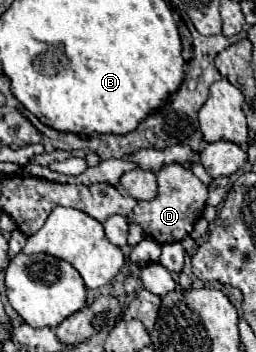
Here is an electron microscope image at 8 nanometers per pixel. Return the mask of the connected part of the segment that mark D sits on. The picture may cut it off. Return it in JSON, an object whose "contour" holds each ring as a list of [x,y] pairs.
{"contour":[[[167,165],[157,173],[157,197],[151,201],[137,201],[135,209],[127,215],[127,221],[137,223],[143,233],[151,235],[151,239],[159,245],[175,243],[185,239],[193,231],[193,225],[203,215],[205,201],[205,183],[201,183],[189,169],[183,169],[181,165]]]}

